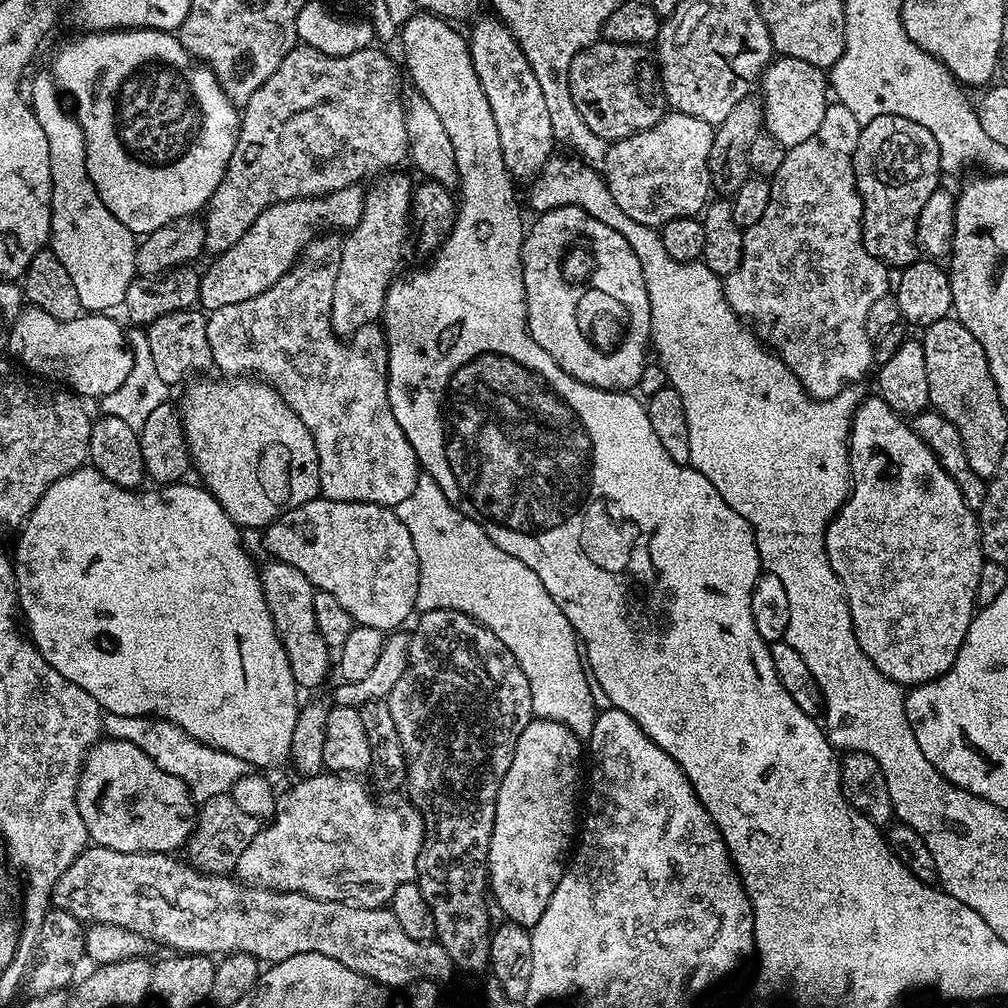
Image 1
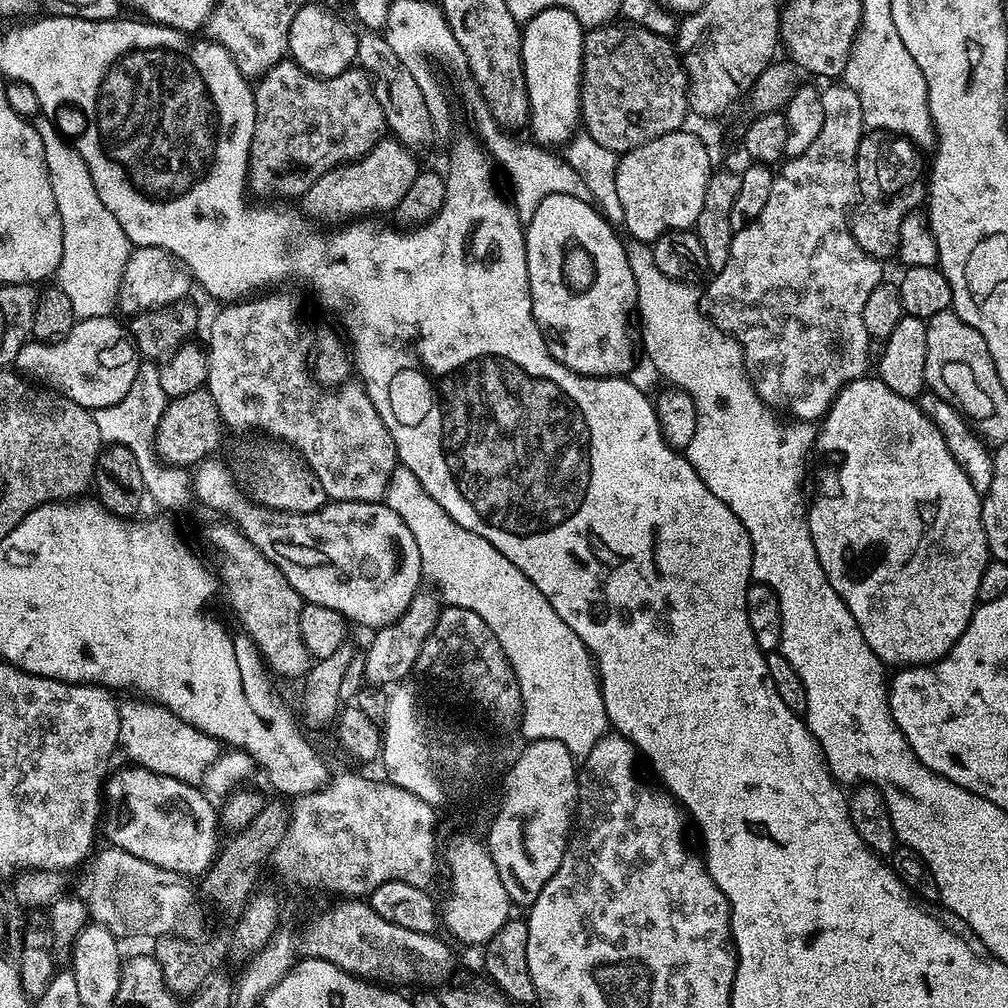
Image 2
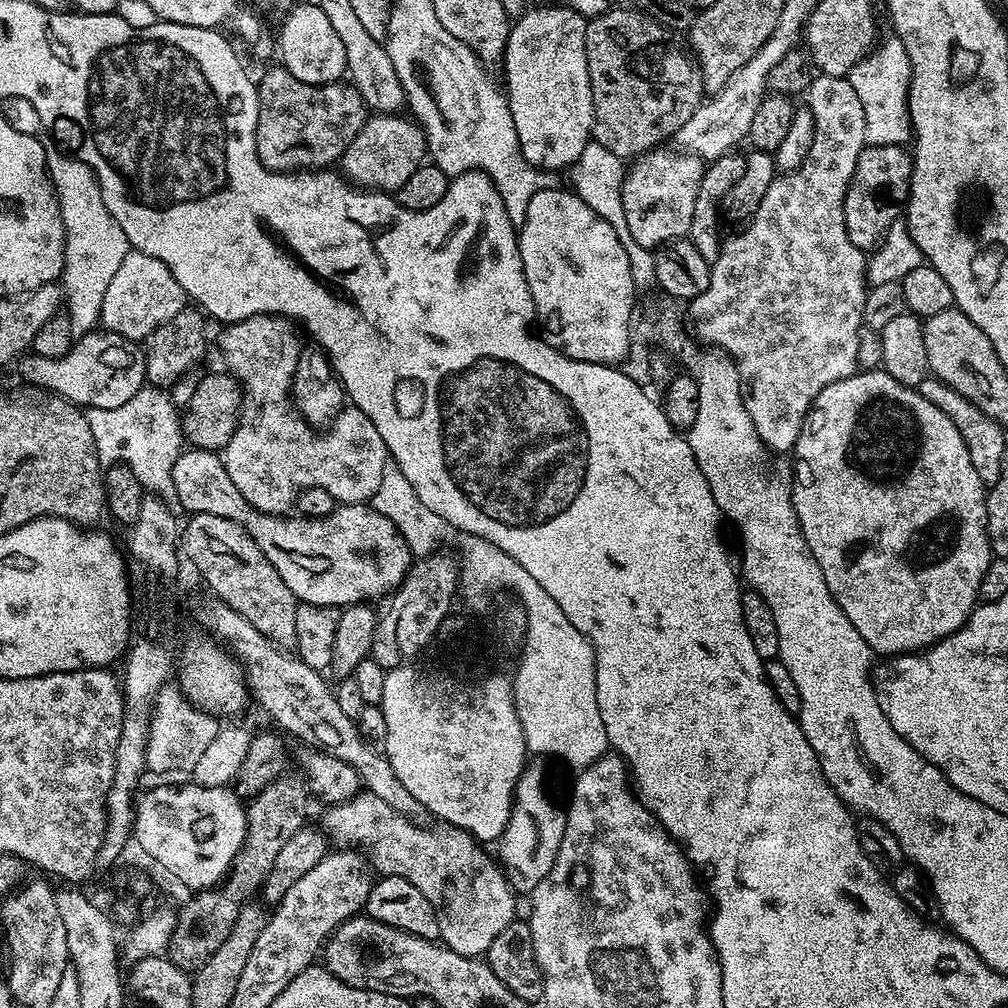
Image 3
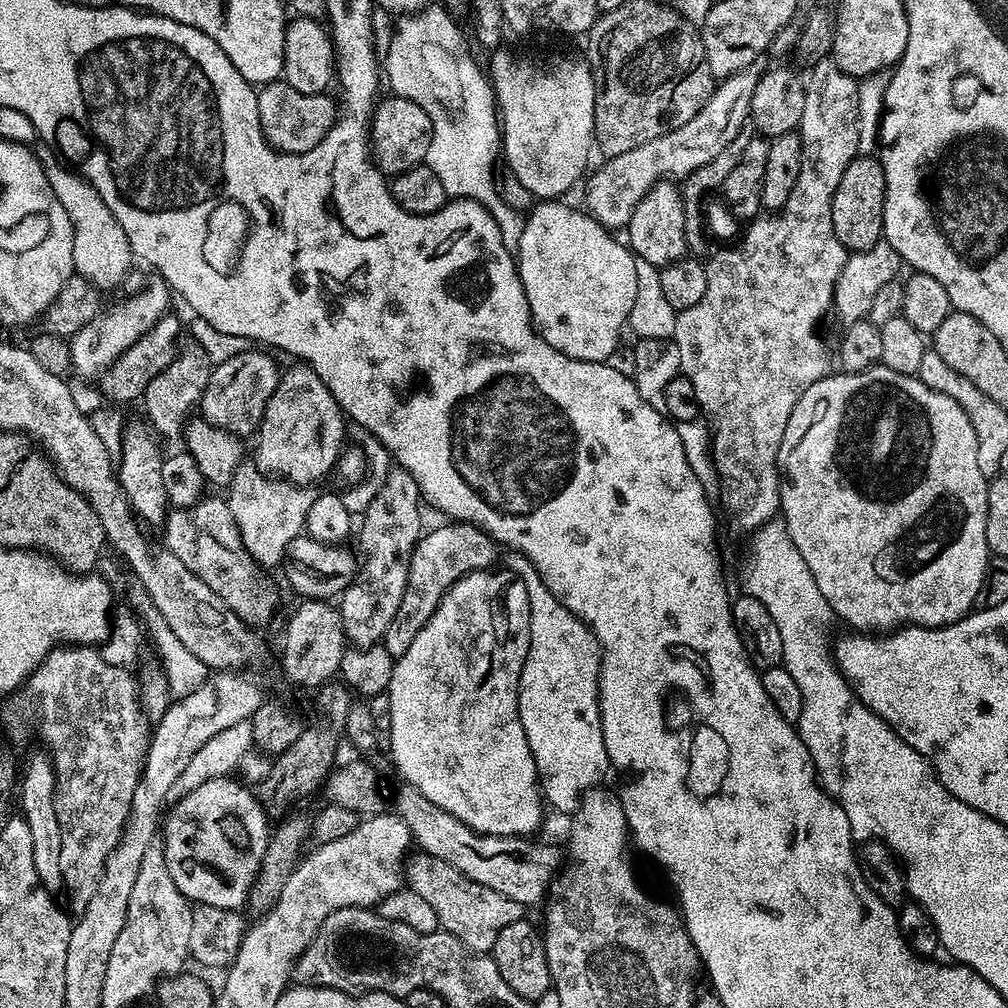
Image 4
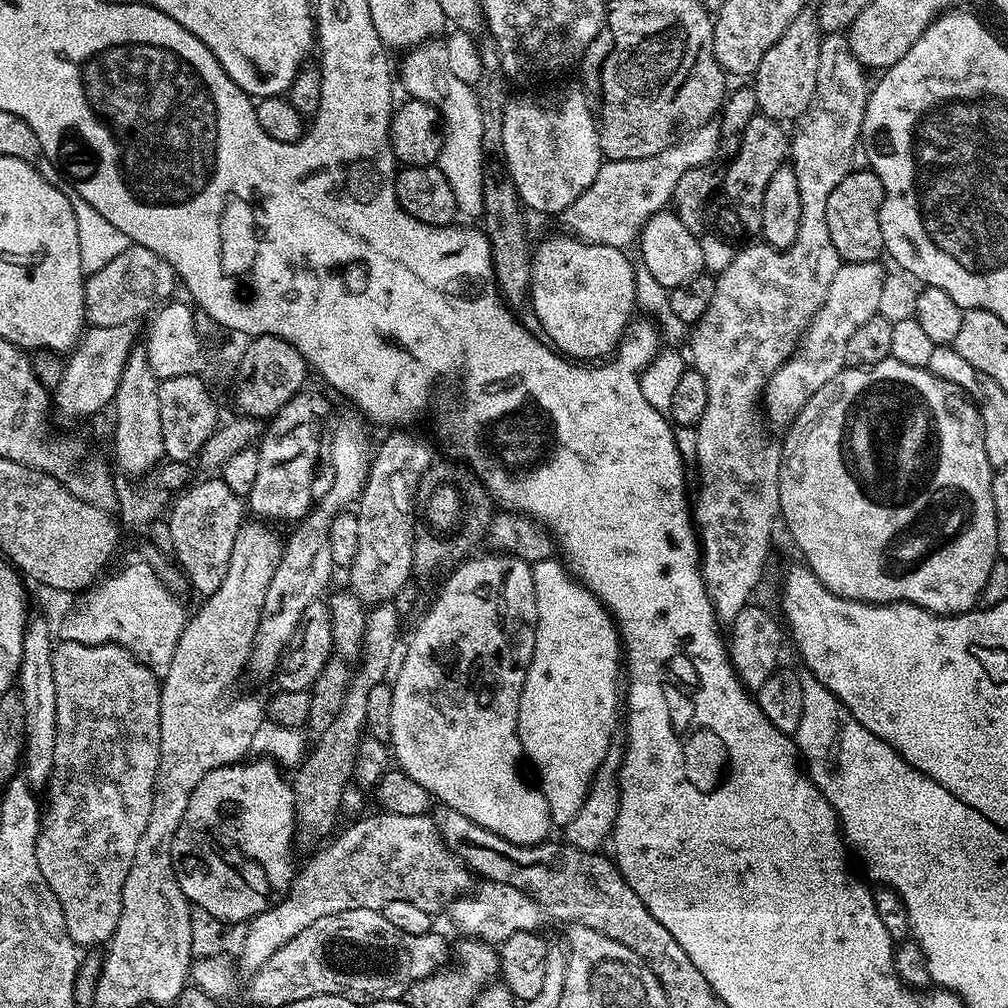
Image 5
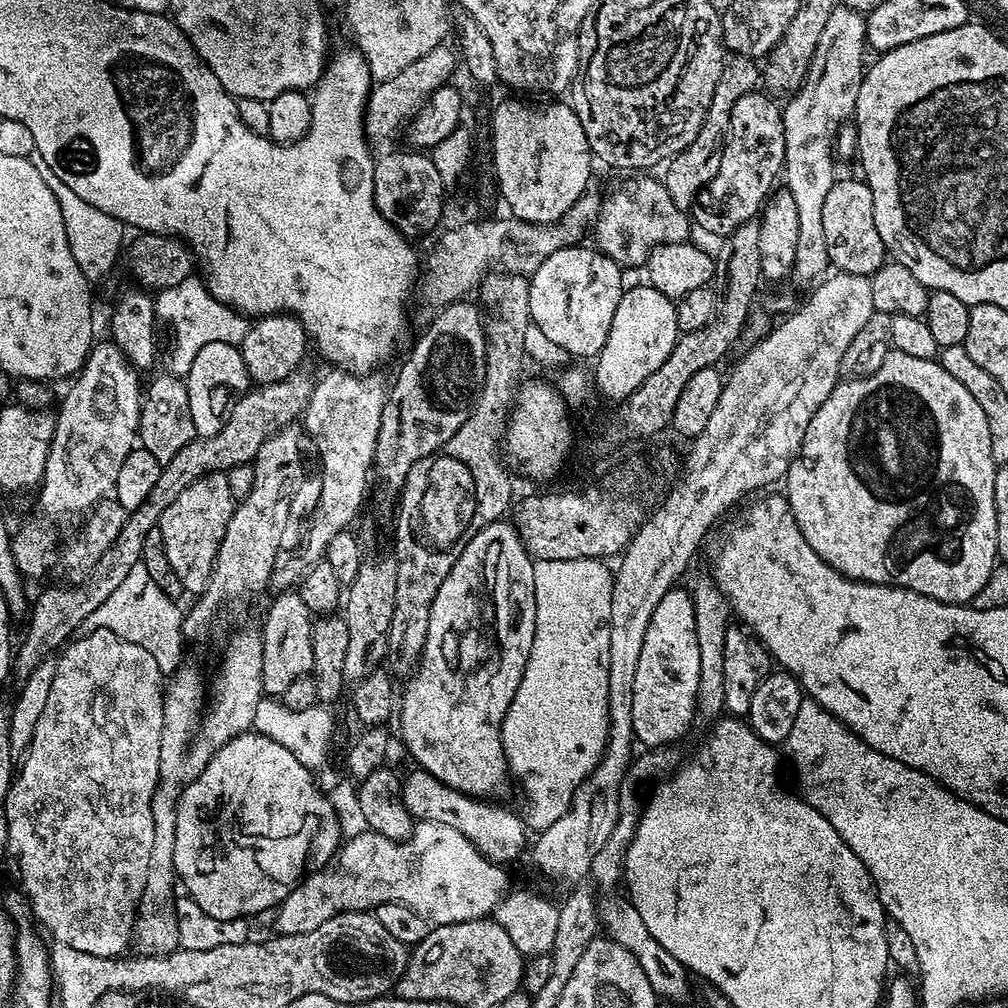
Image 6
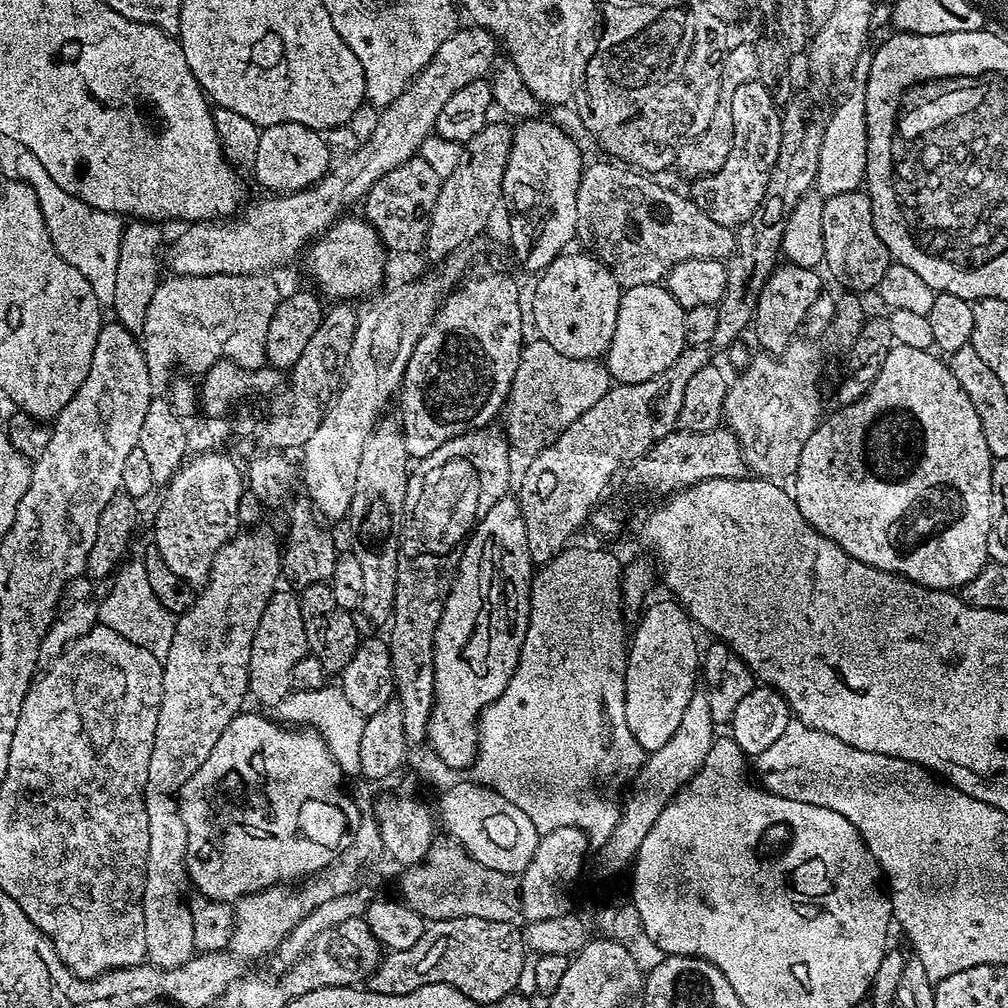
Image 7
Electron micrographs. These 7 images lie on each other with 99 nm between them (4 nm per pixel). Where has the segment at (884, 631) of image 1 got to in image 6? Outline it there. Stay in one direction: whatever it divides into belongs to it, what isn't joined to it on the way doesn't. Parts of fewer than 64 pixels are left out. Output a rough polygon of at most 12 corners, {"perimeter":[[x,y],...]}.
{"perimeter":[[891,350],[806,426],[786,499],[849,580],[968,604],[990,422]]}

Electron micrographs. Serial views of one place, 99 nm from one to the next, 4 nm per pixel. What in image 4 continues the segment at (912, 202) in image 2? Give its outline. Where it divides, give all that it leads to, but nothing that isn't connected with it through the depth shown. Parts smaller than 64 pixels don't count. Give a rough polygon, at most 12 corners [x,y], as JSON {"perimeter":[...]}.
{"perimeter":[[875,155],[846,166],[832,203],[849,253],[884,235],[886,178]]}

